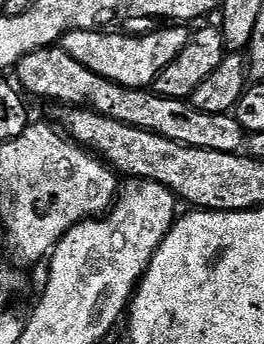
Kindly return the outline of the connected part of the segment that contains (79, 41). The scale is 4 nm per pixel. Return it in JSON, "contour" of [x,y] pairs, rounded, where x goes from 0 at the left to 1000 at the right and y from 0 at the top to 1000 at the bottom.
{"contour":[[[629,70],[617,87],[583,87],[572,99],[417,99],[432,93],[405,93],[398,84],[383,87],[277,87],[273,93],[258,93],[231,116],[235,142],[258,151],[258,163],[273,163],[288,174],[303,174],[303,186],[318,186],[318,198],[348,198],[348,209],[364,209],[364,221],[394,221],[394,233],[424,233],[439,244],[470,244],[485,256],[515,256],[519,262],[542,256],[580,253],[583,235],[591,233],[591,221],[606,212],[621,198],[636,198],[636,186],[652,186],[652,174],[667,174],[667,163],[682,163],[682,151],[697,151],[697,140],[720,125],[720,113],[727,108],[723,90],[701,73],[689,70]]]}

